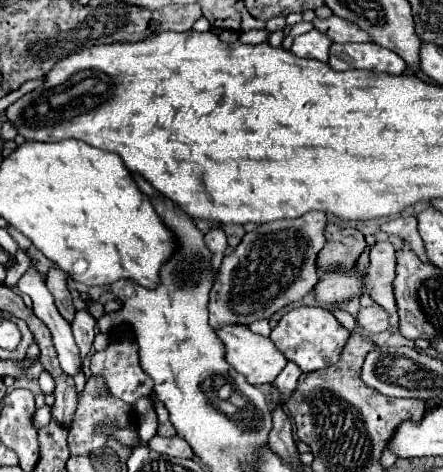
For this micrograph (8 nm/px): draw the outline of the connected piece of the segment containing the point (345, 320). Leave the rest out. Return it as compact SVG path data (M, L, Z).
M332 307L330 311L332 311L332 313L334 313L334 317L340 321L340 325L342 325L342 327L346 327L348 331L352 331L352 329L354 329L354 317L352 317L350 313L346 313L346 311L344 311L344 309L340 309L340 307Z

